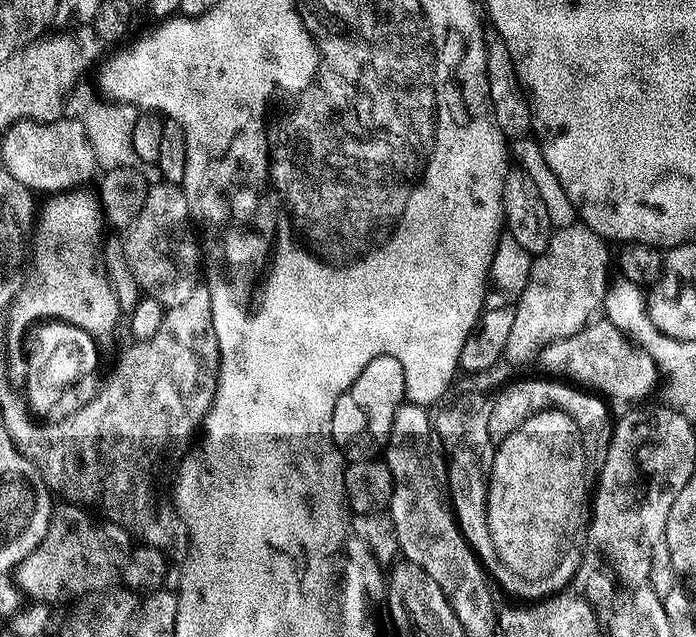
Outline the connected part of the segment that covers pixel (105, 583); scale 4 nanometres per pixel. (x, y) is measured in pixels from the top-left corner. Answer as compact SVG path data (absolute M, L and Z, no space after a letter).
M64 502L61 505L53 511L46 538L42 538L39 546L26 554L16 567L16 587L21 593L37 596L35 599L40 602L68 600L71 596L84 596L87 592L107 593L121 579L128 560L130 537L127 530L97 518L79 504Z

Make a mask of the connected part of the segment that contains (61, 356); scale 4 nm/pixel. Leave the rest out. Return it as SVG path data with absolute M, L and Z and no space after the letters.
M51 318L37 323L29 331L31 332L26 342L25 400L33 415L44 418L53 413L64 389L73 387L84 378L80 376L97 370L100 360L97 346L99 343L81 327L70 326Z

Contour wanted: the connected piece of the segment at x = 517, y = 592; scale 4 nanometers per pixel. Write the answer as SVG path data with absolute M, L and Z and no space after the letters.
M450 504L452 514L456 518L456 524L460 528L460 532L464 536L464 541L472 547L472 552L476 559L480 561L480 567L493 581L497 580L506 591L512 596L517 596L520 602L544 602L547 596L552 596L555 592L560 592L572 579L577 579L578 573L582 568L582 560L579 555L576 556L571 550L565 551L560 557L560 561L554 566L554 570L550 570L550 574L546 574L542 578L534 578L527 580L522 578L514 570L510 570L510 566L506 566L506 562L502 562L498 558L498 554L494 550L494 538L490 538L490 522L488 521L488 504Z

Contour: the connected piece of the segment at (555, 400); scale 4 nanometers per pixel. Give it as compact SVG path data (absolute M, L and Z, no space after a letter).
M512 378L496 393L496 401L490 410L490 418L486 422L486 426L490 429L490 438L493 442L510 438L510 434L514 434L514 430L518 430L518 426L522 426L522 422L526 422L526 418L534 418L534 414L539 412L555 410L566 414L578 426L578 430L584 438L585 449L589 453L596 451L599 453L602 441L610 432L608 408L604 405L607 404L605 397L560 378L544 379L548 380L516 380L516 378Z

